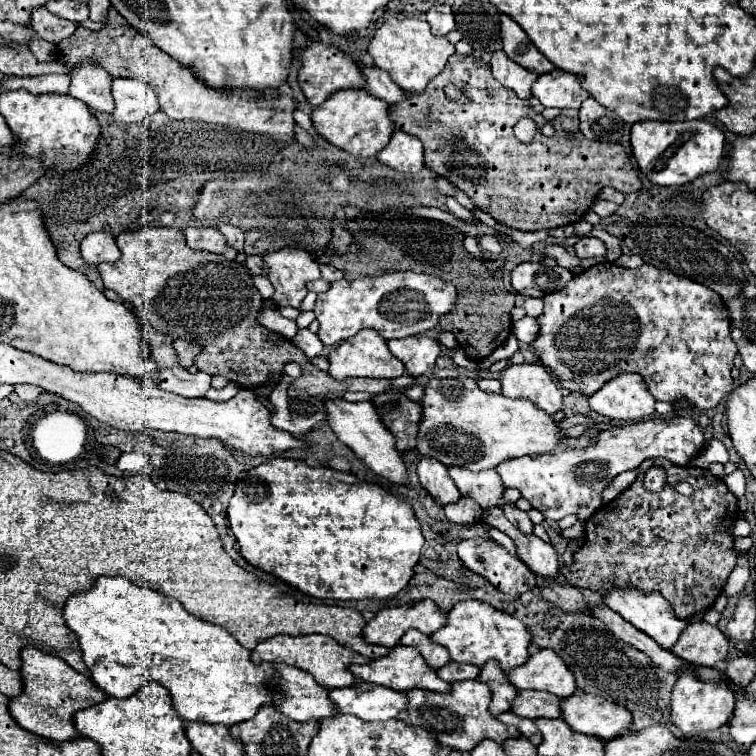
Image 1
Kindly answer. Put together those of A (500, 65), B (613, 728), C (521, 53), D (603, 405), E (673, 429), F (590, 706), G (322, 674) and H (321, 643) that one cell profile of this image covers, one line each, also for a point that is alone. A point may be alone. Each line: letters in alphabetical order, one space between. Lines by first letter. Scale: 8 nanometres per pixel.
A
B F
C
D
E
G H

